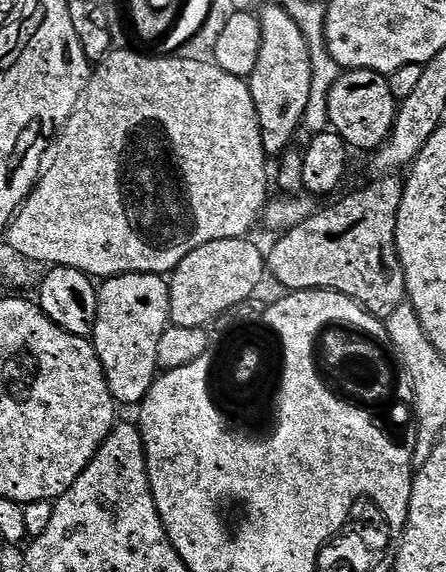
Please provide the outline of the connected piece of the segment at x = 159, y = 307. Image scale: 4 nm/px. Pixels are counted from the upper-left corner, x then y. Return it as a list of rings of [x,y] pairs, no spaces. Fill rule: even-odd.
[[[127,273],[107,278],[99,286],[100,298],[96,312],[96,326],[91,335],[91,342],[96,346],[96,354],[104,368],[104,377],[112,392],[117,406],[139,406],[144,396],[156,382],[158,370],[158,339],[167,331],[170,324],[170,291],[168,281],[158,273]]]

